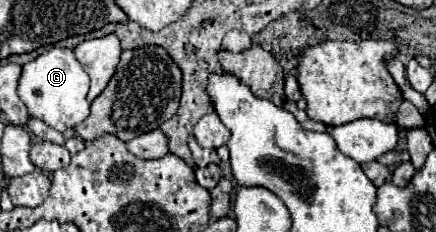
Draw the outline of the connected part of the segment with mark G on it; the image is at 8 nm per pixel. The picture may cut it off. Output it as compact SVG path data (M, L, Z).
M54 45L48 49L48 53L36 57L32 63L26 63L22 67L18 95L28 107L30 117L44 121L56 131L66 131L70 127L76 127L90 115L90 103L86 101L88 85L90 79L84 67L74 57L74 51Z

